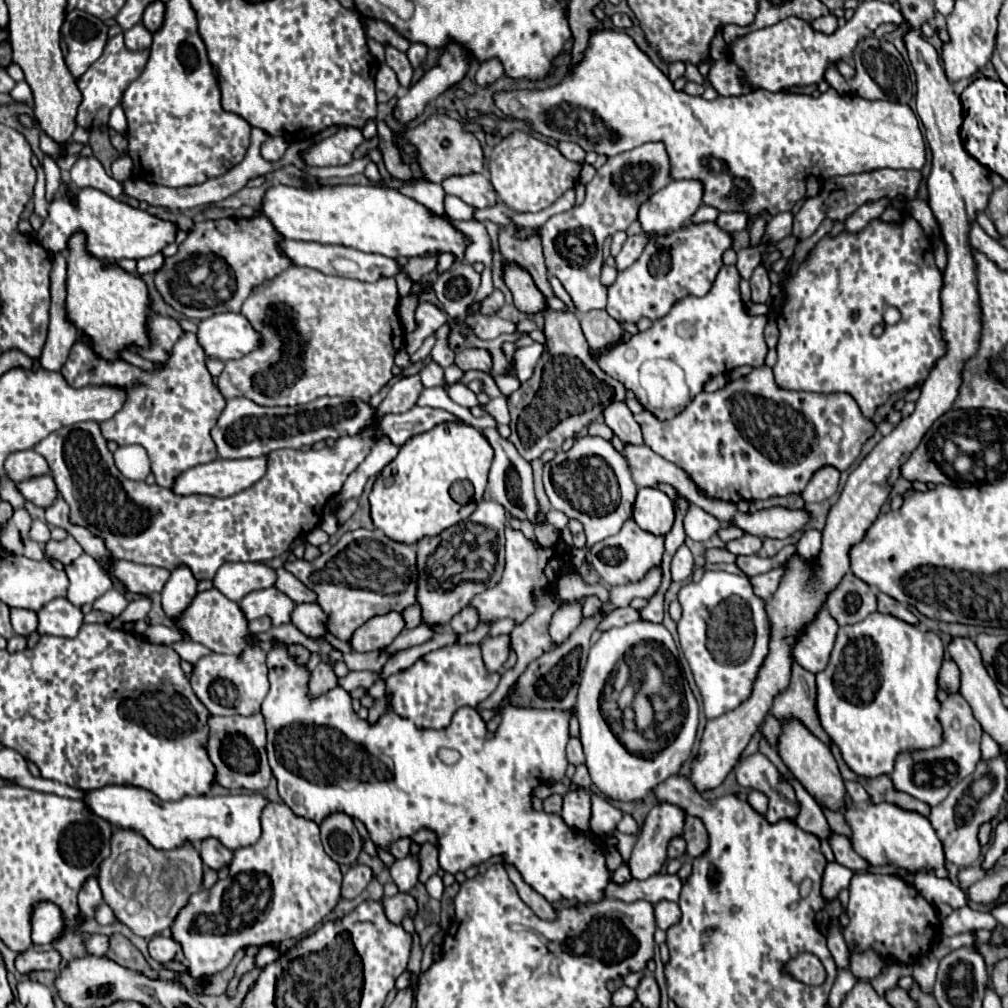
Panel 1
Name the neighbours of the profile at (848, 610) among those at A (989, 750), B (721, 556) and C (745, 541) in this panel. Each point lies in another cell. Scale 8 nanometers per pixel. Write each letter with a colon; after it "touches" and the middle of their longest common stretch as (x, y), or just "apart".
A: apart
B: apart
C: apart

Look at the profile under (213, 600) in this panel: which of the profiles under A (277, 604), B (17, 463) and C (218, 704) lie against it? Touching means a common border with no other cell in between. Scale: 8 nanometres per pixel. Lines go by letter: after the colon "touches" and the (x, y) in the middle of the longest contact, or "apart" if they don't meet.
A: touches (242, 613)
B: apart
C: touches (229, 653)

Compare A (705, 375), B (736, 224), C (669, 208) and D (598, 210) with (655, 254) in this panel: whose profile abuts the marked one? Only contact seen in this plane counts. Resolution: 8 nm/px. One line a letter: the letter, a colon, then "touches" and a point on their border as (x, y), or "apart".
A: touches (691, 295)
B: touches (722, 228)
C: touches (675, 229)
D: touches (607, 298)

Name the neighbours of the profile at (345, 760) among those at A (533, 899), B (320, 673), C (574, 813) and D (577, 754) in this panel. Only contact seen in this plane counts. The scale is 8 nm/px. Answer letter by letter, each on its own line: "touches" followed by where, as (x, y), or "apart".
A: touches (526, 881)
B: touches (319, 695)
C: touches (571, 827)
D: touches (565, 750)

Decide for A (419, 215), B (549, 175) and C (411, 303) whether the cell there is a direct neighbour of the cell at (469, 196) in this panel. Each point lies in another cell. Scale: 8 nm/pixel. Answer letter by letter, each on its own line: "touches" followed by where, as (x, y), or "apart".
A: apart
B: touches (491, 185)
C: apart

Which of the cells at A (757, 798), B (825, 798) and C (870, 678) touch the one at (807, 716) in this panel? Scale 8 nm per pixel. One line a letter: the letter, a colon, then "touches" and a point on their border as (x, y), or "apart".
A: apart
B: touches (821, 742)
C: touches (828, 733)

